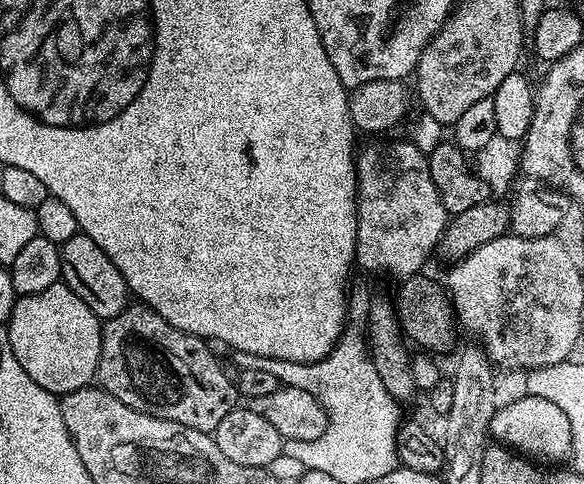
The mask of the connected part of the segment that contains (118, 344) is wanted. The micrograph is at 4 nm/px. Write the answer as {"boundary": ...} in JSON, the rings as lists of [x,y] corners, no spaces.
{"boundary":[[[141,303],[127,304],[120,315],[109,318],[102,326],[100,343],[100,363],[98,364],[97,384],[107,389],[120,403],[128,403],[136,411],[144,411],[153,417],[184,423],[201,433],[213,434],[224,415],[236,408],[240,401],[237,384],[226,374],[218,357],[209,349],[205,340],[191,333],[172,327],[154,309]]]}

